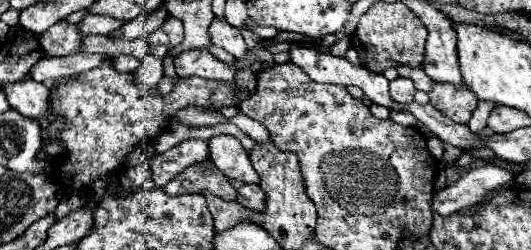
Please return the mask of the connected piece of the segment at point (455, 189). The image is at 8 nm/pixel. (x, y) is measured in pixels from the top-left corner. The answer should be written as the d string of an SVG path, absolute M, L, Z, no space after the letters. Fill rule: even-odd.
M484 163L476 169L464 171L460 179L434 193L432 209L440 215L450 215L452 211L478 205L490 191L510 183L514 179L512 171L498 167L494 163Z

